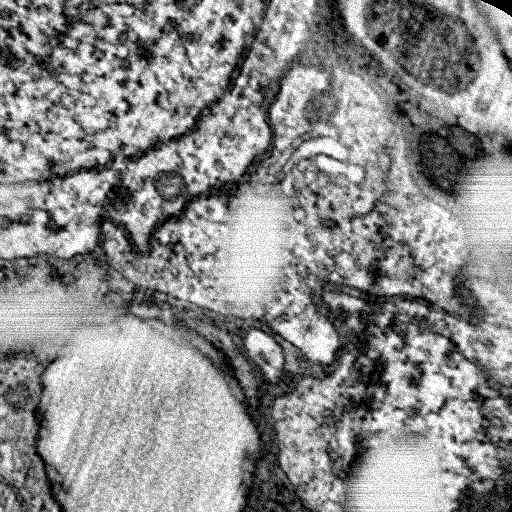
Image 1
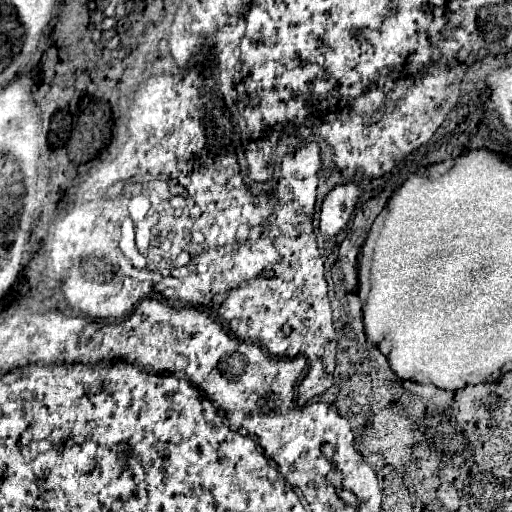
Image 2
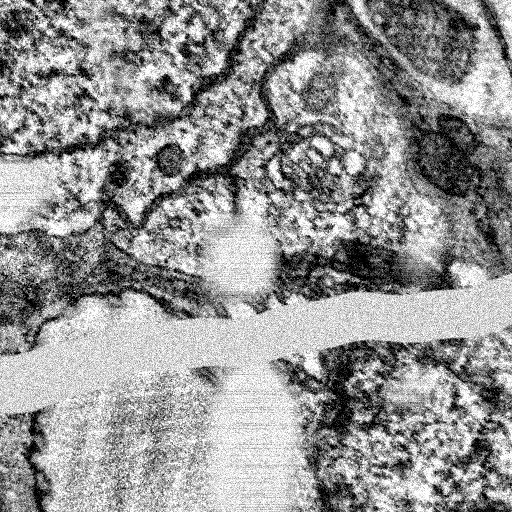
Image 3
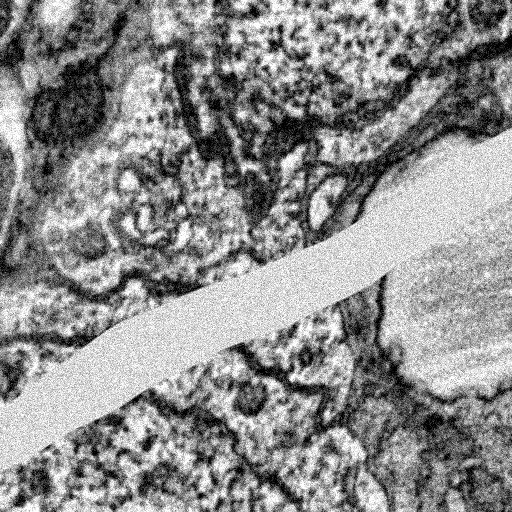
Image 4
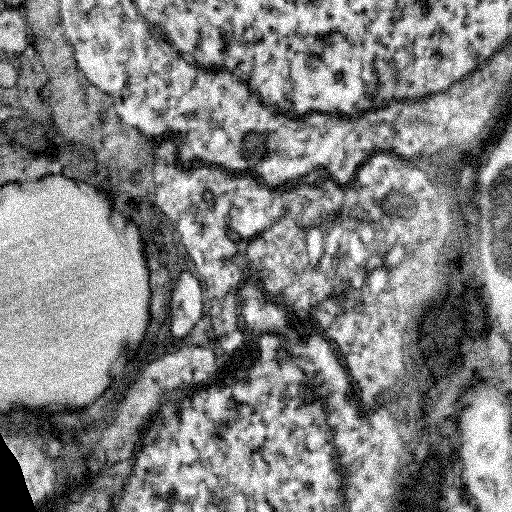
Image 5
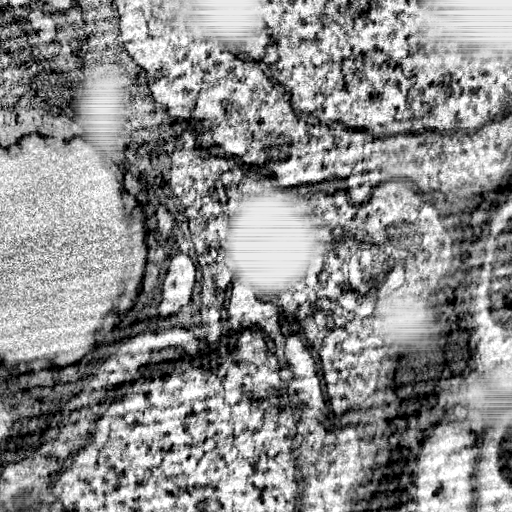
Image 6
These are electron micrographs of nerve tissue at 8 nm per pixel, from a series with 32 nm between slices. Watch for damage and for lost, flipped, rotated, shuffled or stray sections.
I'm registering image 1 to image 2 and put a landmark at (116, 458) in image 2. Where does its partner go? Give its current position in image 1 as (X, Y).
(142, 38)

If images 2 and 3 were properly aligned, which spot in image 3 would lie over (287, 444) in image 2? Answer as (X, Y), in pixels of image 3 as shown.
(75, 173)

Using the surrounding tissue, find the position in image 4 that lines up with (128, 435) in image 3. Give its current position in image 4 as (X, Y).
(473, 311)

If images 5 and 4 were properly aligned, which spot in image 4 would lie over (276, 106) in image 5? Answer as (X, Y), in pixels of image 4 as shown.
(219, 432)

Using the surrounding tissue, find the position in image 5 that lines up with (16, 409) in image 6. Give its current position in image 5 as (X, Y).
(52, 454)

